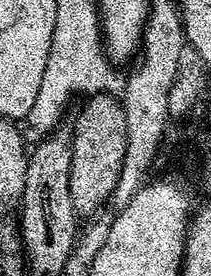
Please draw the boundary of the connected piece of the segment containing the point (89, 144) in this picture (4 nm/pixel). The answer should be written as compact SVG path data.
M105 92L89 96L85 101L76 117L76 131L71 134L69 187L77 218L92 219L111 202L118 177L122 175L122 159L126 159L126 115L123 104Z

